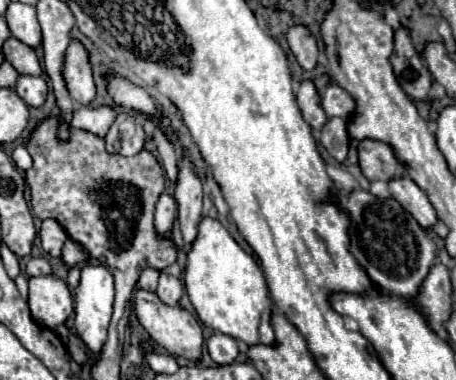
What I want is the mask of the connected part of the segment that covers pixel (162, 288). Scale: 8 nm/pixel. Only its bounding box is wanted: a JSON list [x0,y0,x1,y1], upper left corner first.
[157,272,183,306]

